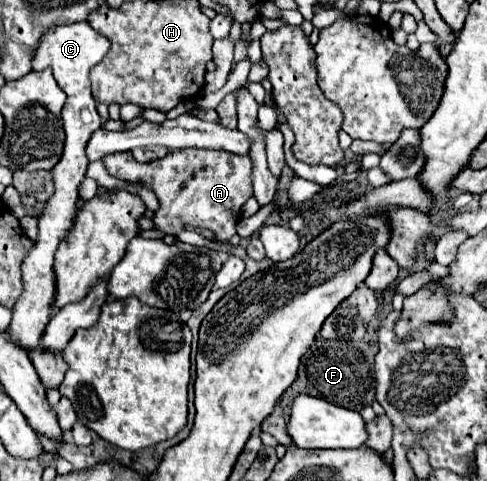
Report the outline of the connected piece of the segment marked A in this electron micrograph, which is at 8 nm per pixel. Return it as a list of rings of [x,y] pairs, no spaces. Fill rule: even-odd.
[[[195,147],[173,149],[169,155],[149,161],[149,163],[139,163],[139,161],[135,161],[135,157],[129,151],[123,151],[123,153],[109,153],[101,161],[105,161],[105,169],[109,171],[109,175],[113,175],[117,179],[133,181],[133,183],[145,183],[149,189],[155,191],[155,195],[159,199],[159,209],[153,215],[155,229],[159,229],[163,233],[171,233],[171,235],[183,231],[185,225],[191,225],[191,227],[201,227],[201,229],[213,231],[217,241],[229,241],[237,233],[237,223],[241,219],[241,207],[253,195],[253,191],[251,191],[251,169],[253,169],[251,159],[233,155],[229,151],[195,149]]]

